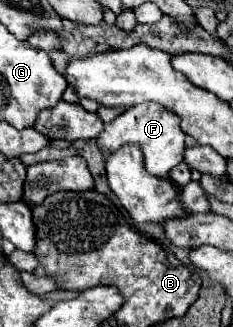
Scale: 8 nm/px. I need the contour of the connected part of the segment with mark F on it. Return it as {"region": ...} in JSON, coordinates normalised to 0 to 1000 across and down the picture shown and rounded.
{"region":[[[622,312],[588,318],[528,349],[511,349],[485,373],[451,379],[442,404],[408,422],[416,453],[442,471],[485,471],[485,459],[511,459],[536,440],[588,440],[622,483],[622,514],[657,538],[717,538],[734,514],[751,514],[768,495],[785,495],[785,459],[794,459],[794,404],[768,385],[768,355],[708,336],[691,318]]]}

